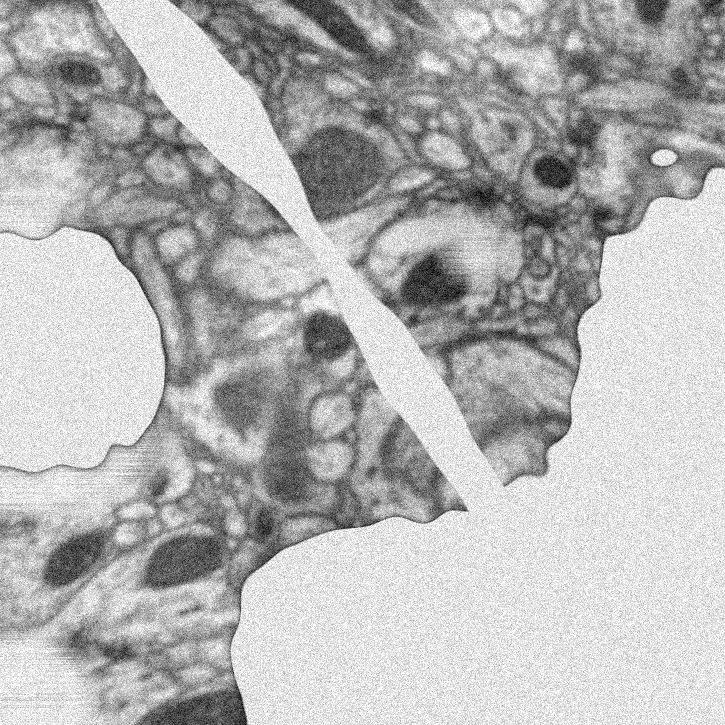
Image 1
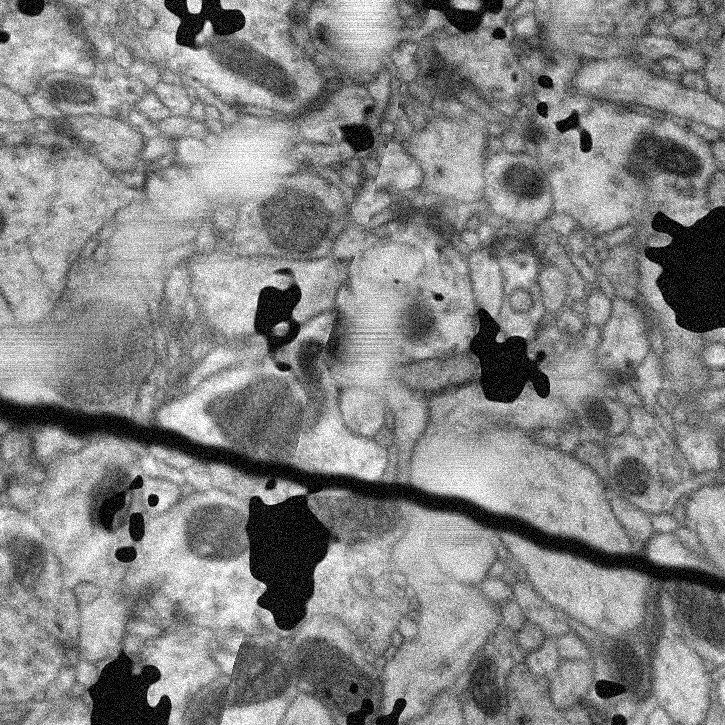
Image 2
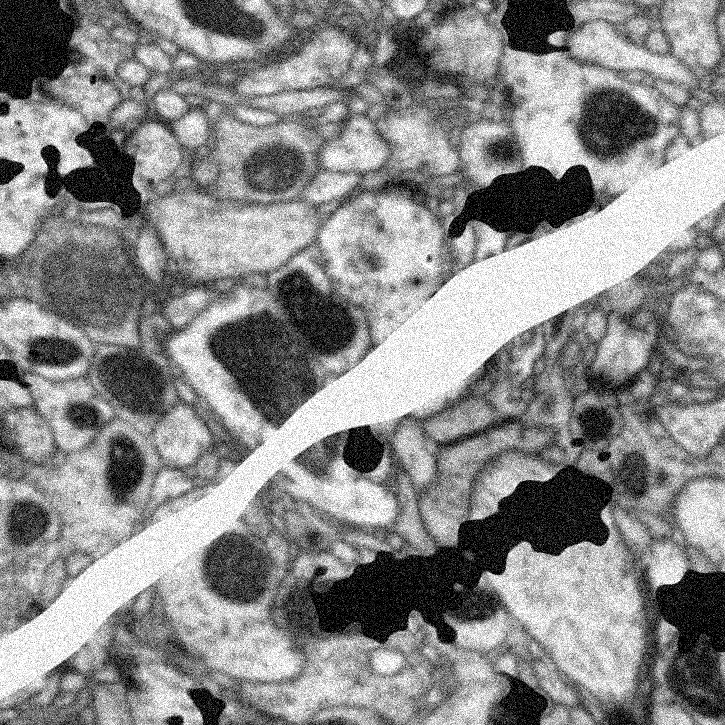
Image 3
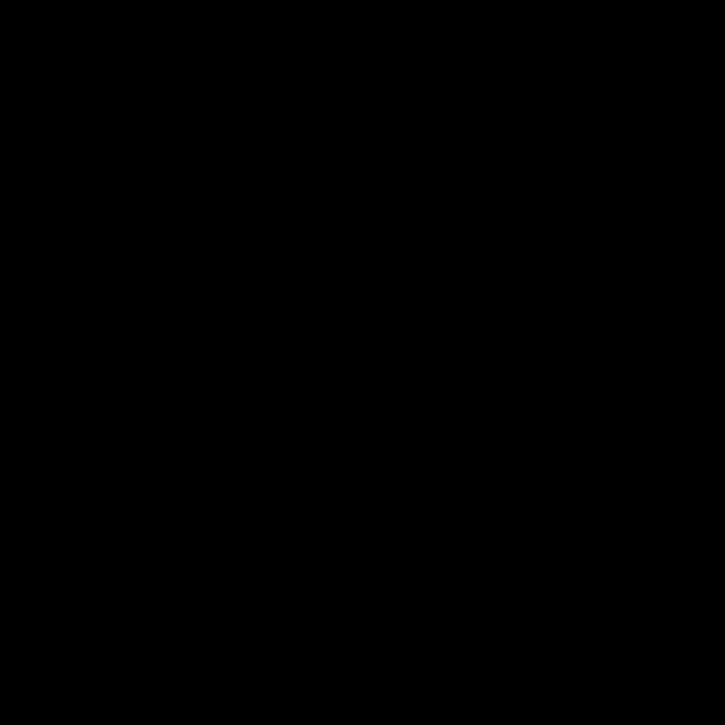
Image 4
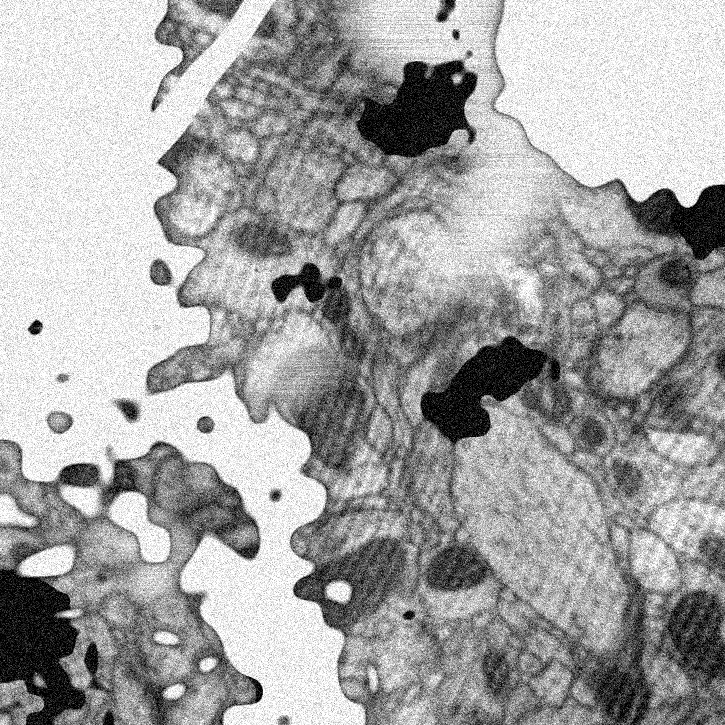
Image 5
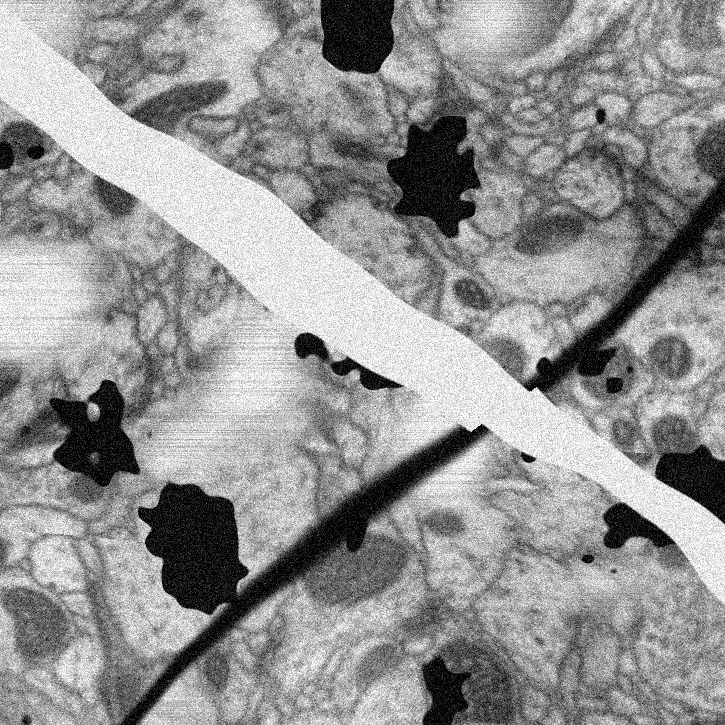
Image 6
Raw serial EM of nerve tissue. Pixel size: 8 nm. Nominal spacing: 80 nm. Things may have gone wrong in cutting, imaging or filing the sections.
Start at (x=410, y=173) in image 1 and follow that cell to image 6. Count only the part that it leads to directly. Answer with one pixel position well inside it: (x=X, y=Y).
(x=463, y=238)

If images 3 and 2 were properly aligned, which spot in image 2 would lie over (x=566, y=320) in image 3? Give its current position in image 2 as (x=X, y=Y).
(x=562, y=288)

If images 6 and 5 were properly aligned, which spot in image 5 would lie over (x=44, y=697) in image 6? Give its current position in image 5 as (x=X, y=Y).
(x=700, y=704)

